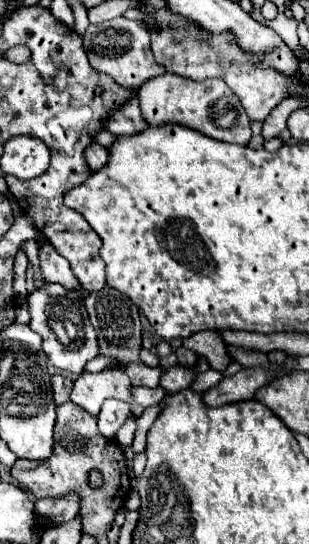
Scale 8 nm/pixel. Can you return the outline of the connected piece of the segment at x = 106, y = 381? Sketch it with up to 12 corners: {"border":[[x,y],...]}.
{"border":[[123,370],[83,372],[71,402],[99,414],[103,400],[127,402],[135,416],[143,406],[133,400],[131,380]]}

